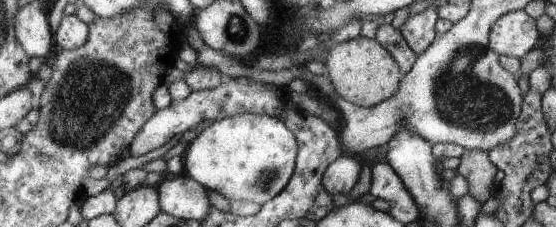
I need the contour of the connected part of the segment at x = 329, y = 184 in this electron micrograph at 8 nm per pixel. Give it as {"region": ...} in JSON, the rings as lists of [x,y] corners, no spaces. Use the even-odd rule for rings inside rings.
{"region":[[[340,156],[326,170],[323,179],[324,187],[332,195],[336,193],[349,195],[360,179],[362,168],[362,163],[356,157]]]}

